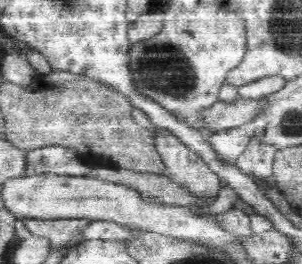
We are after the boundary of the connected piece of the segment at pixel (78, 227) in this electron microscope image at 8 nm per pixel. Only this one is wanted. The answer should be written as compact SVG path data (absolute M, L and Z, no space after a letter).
M35 219L24 223L34 235L46 235L52 239L54 248L62 248L66 244L78 244L80 232L88 225L85 219Z

